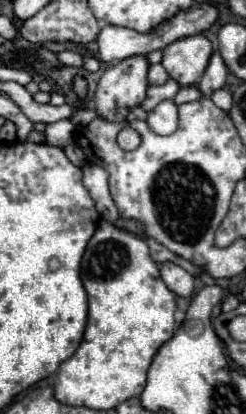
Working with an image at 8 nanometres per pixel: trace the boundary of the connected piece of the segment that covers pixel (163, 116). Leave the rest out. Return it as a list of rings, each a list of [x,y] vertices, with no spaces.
[[[171,100],[157,104],[147,114],[147,124],[155,134],[161,134],[161,136],[173,134],[173,130],[177,130],[177,106]]]

